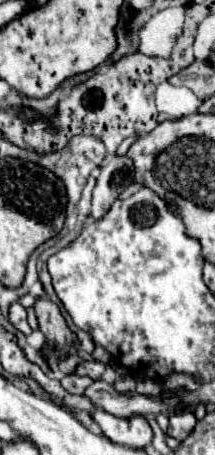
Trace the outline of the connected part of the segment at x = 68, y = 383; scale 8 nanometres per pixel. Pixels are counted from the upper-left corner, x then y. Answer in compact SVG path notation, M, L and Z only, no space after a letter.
M78 374L64 376L64 380L62 380L64 390L68 390L70 394L84 394L84 390L86 390L90 384L92 384L90 378L86 378L86 376L78 376Z

